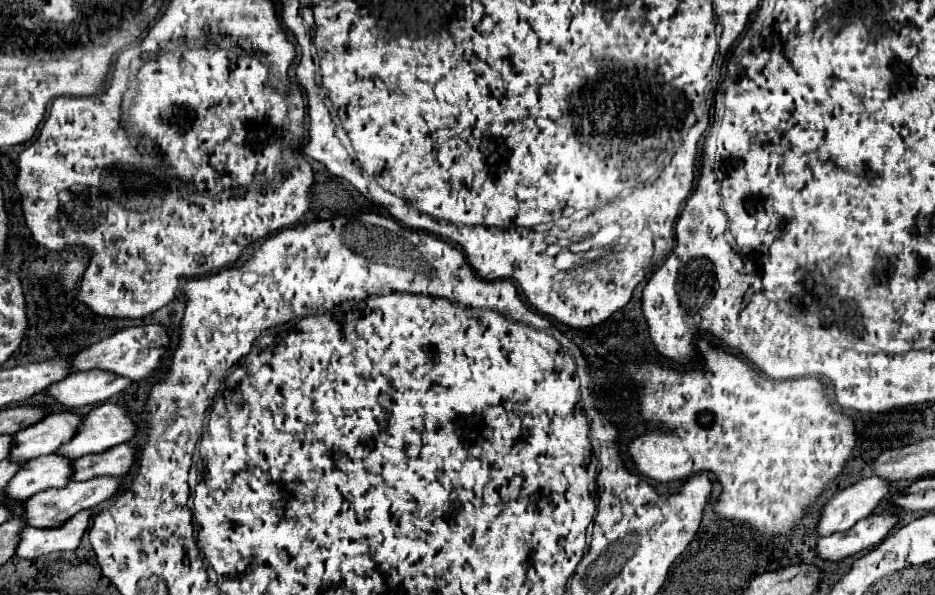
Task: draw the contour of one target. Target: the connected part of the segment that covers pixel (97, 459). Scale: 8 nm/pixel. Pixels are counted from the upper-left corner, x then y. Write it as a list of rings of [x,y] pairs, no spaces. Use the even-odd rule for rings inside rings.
[[[127,442],[107,450],[105,454],[87,454],[71,464],[71,480],[91,480],[95,476],[123,476],[135,460],[135,444]]]

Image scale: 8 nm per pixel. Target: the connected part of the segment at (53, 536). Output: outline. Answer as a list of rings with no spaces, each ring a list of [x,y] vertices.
[[[91,510],[75,514],[73,520],[65,522],[59,528],[53,530],[37,530],[31,526],[21,528],[21,538],[15,548],[15,554],[19,558],[39,558],[49,552],[57,550],[75,550],[81,542],[83,532],[87,530],[87,520],[91,516]]]

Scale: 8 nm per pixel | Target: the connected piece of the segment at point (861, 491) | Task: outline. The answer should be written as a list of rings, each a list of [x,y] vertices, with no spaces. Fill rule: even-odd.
[[[865,478],[853,486],[839,490],[823,508],[815,532],[819,538],[853,528],[861,518],[869,516],[881,498],[889,494],[891,484],[881,478]]]

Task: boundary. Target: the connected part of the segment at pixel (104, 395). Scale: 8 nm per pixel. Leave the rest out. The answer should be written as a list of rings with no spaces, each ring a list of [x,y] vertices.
[[[101,370],[69,374],[59,382],[53,382],[45,392],[57,404],[75,410],[89,404],[105,402],[131,384],[129,378],[113,378],[113,374],[101,374]]]

